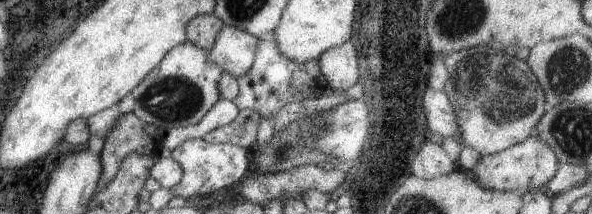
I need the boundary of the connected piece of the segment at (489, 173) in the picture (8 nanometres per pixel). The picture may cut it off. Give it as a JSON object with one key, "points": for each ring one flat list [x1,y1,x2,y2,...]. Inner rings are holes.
{"points":[[537,137,526,138,523,142,510,146,498,153,481,157,471,176,486,189,514,190,528,192,533,190,546,191,546,184,553,178,559,166,558,158,551,147]]}

